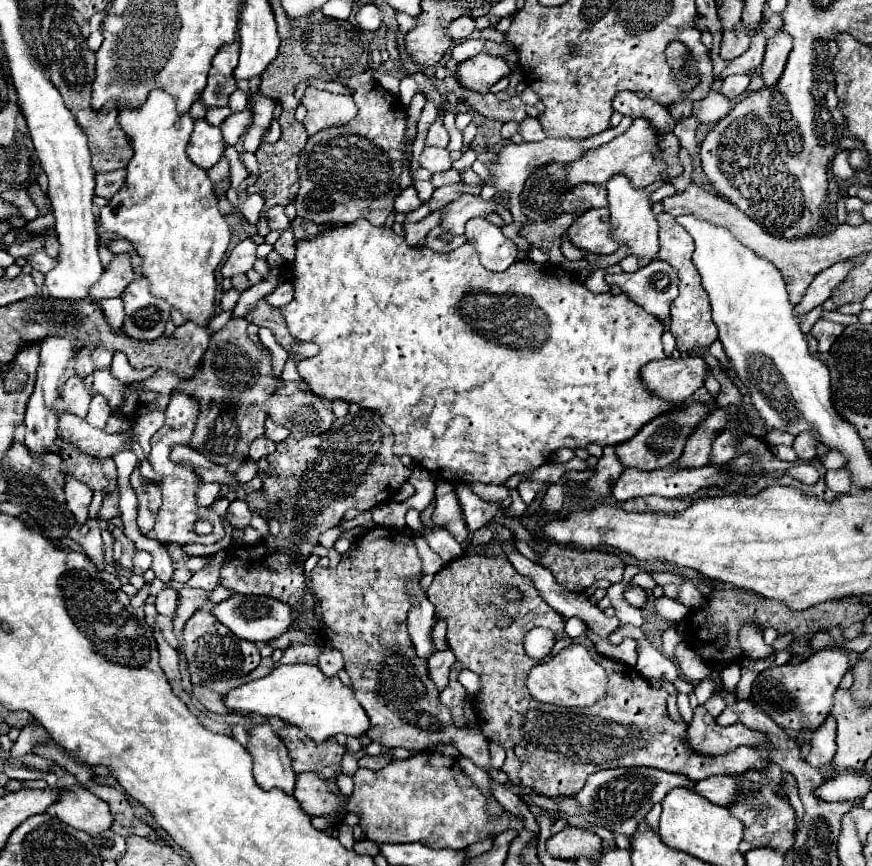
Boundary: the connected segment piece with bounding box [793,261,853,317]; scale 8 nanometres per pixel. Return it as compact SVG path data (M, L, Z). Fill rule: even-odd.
M841 261L841 263L837 263L837 265L833 265L833 267L825 269L825 271L821 271L821 275L817 275L813 279L813 283L807 287L805 297L795 305L793 315L795 317L805 315L811 309L819 307L823 301L827 301L829 295L831 295L831 291L833 291L833 287L845 279L845 275L849 273L849 269L853 269L853 261Z

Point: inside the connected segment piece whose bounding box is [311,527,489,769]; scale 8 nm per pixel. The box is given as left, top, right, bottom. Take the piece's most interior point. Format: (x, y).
(363, 601)

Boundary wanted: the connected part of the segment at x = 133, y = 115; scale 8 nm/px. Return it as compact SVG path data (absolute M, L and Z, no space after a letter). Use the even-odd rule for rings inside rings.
M155 89L147 103L139 109L121 109L119 125L129 137L133 147L133 159L127 165L127 179L121 191L101 209L99 225L107 231L113 231L133 243L135 251L141 257L141 273L151 283L151 293L159 299L165 299L171 307L179 309L187 321L193 321L201 327L207 327L215 317L215 269L221 263L229 241L231 231L227 217L219 213L217 199L213 195L213 185L207 177L207 171L189 161L185 147L193 131L193 119L189 115L179 115L175 109L175 99Z

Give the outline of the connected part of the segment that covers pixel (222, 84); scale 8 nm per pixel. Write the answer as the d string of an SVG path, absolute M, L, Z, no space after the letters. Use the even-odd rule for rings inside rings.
M231 43L225 45L213 59L213 67L209 71L209 79L207 79L207 87L201 95L201 101L205 105L205 109L213 109L213 107L227 107L229 95L237 89L235 87L235 77L233 77L233 69L237 67L237 51L239 51L239 43Z

